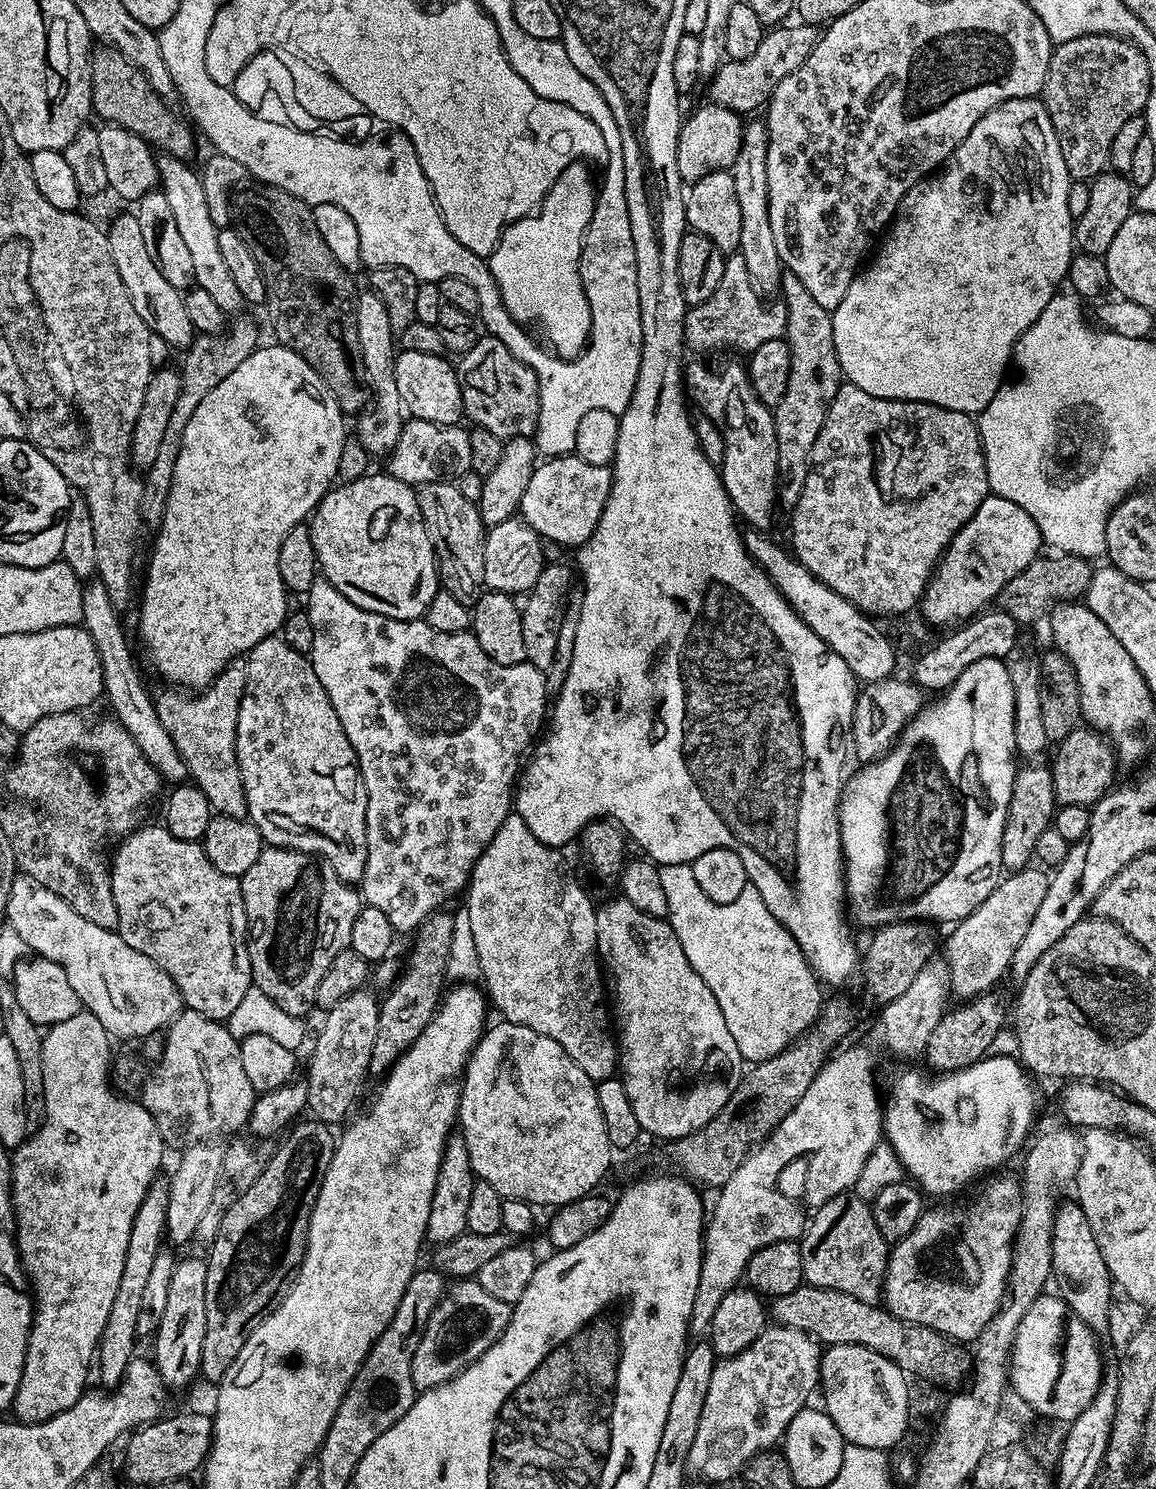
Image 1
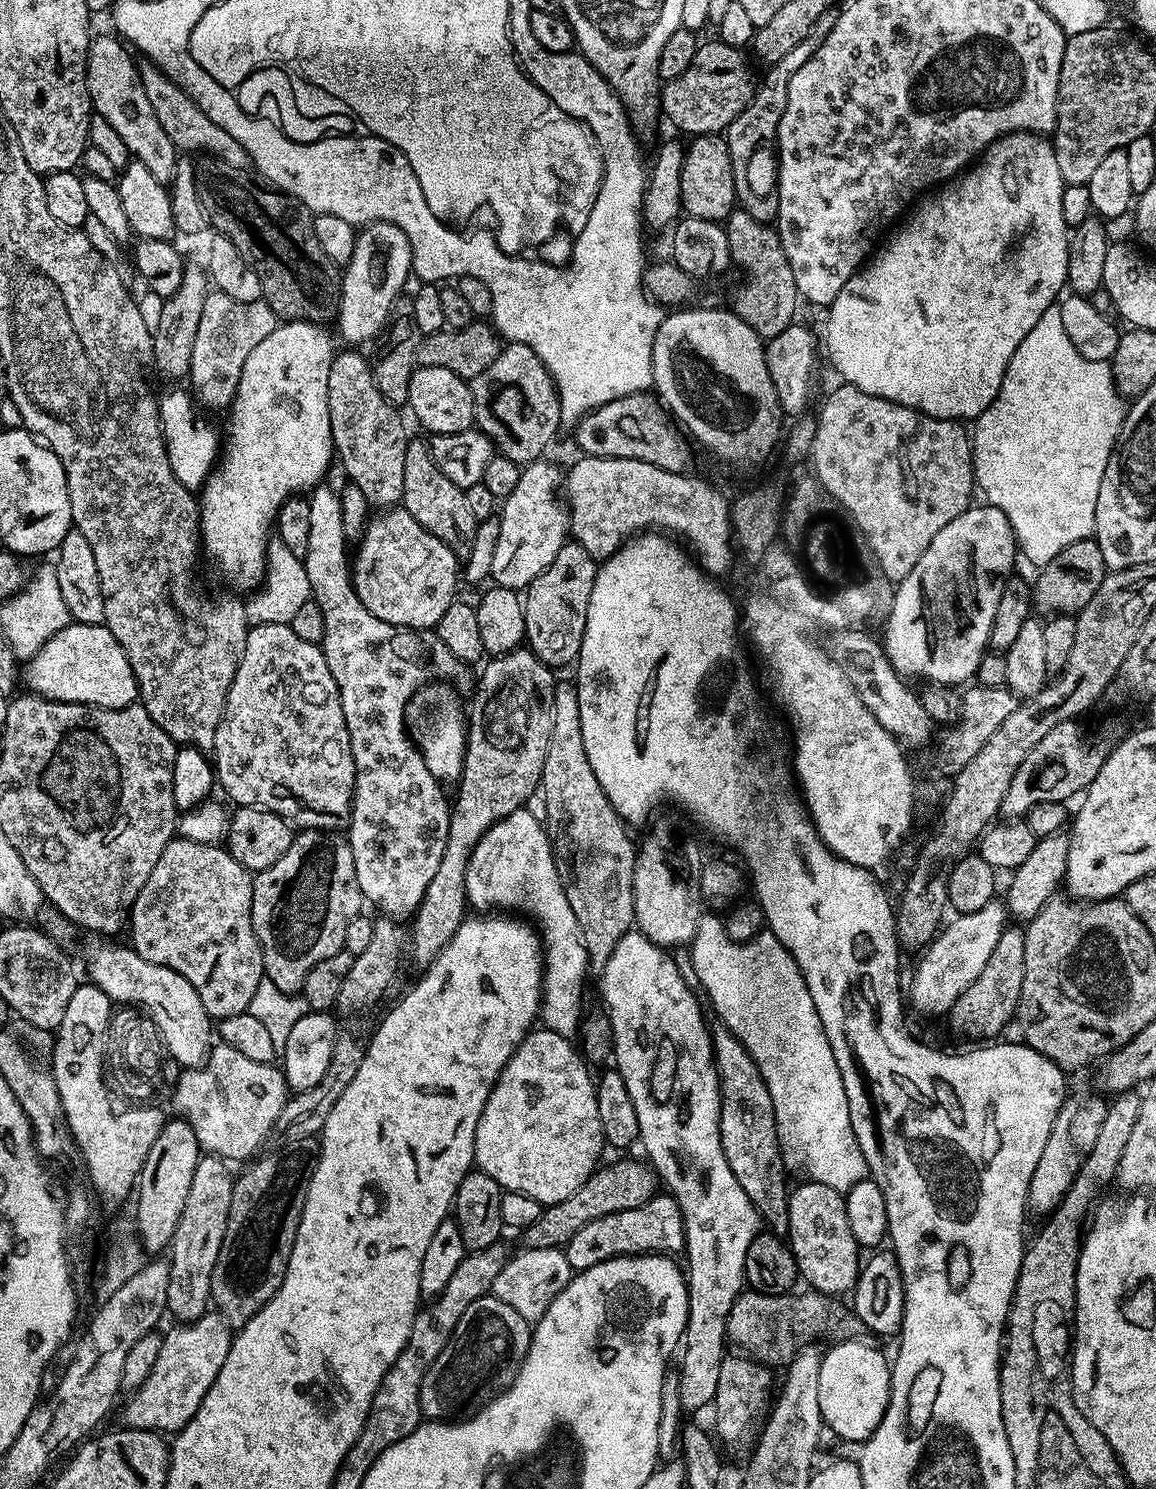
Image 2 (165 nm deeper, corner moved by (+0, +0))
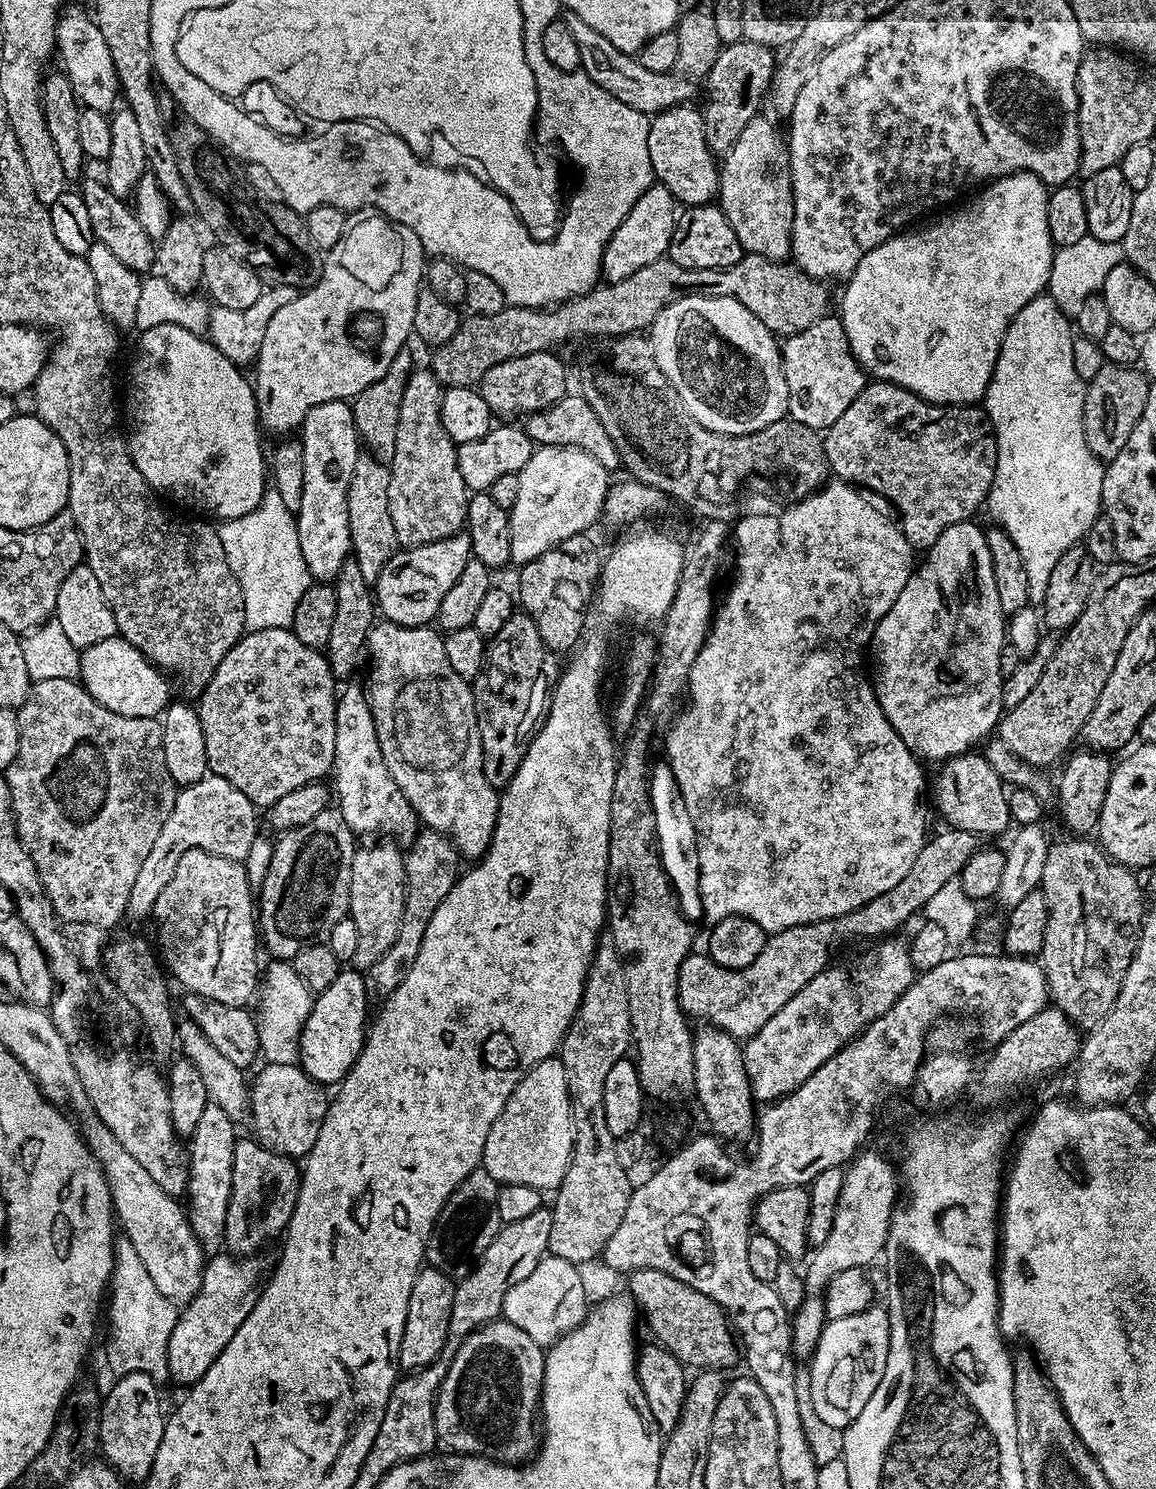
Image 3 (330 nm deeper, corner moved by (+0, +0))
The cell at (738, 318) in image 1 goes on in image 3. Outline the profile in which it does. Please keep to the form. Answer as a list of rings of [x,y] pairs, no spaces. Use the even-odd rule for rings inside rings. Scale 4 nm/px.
[[[758,114],[754,118],[750,118],[750,123],[747,124],[746,130],[742,130],[742,135],[739,136],[738,142],[734,142],[734,146],[722,157],[722,163],[719,165],[720,194],[718,197],[718,207],[726,214],[730,226],[734,226],[734,234],[738,234],[738,242],[742,242],[745,253],[762,254],[771,260],[787,261],[792,255],[792,231],[794,230],[794,198],[792,197],[792,179],[788,169],[788,142],[785,129],[781,125],[779,128],[775,124],[777,121],[771,115],[768,115],[769,117],[764,115]]]

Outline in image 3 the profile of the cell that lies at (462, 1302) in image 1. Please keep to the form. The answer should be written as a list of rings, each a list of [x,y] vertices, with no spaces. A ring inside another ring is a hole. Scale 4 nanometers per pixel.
[[[503,1318],[491,1320],[488,1324],[483,1324],[478,1330],[474,1330],[458,1346],[458,1354],[454,1354],[454,1362],[450,1362],[450,1370],[446,1370],[446,1378],[442,1378],[442,1386],[436,1395],[436,1409],[434,1410],[434,1422],[436,1423],[436,1439],[441,1445],[445,1444],[445,1449],[451,1450],[456,1454],[466,1456],[482,1456],[485,1460],[496,1460],[500,1464],[523,1465],[532,1459],[538,1451],[538,1441],[541,1439],[542,1432],[538,1427],[538,1421],[542,1416],[542,1397],[544,1395],[544,1358],[545,1349],[526,1330],[518,1330],[508,1320]]]

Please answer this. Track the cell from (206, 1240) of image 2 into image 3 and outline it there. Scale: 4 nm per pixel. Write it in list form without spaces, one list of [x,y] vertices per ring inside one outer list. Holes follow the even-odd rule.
[[[208,1103],[206,1110],[202,1110],[198,1127],[187,1141],[186,1155],[188,1158],[188,1190],[186,1193],[186,1211],[188,1221],[196,1237],[200,1239],[200,1246],[205,1257],[211,1258],[224,1248],[224,1227],[226,1226],[226,1206],[230,1206],[230,1190],[232,1189],[232,1175],[234,1174],[234,1146],[238,1139],[237,1125],[233,1124],[230,1114],[222,1110],[222,1106]]]

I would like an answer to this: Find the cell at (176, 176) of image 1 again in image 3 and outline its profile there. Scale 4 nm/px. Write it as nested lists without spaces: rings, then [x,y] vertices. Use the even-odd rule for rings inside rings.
[[[65,7],[56,21],[56,52],[58,60],[60,56],[64,63],[63,71],[70,78],[70,86],[74,86],[74,94],[81,105],[107,113],[117,103],[121,90],[114,70],[114,58],[110,58],[110,50],[95,19],[80,8]]]

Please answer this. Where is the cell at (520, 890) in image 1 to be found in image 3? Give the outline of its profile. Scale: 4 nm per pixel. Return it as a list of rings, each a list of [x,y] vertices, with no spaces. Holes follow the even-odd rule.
[[[387,622],[377,623],[368,636],[366,652],[370,660],[372,656],[372,669],[368,672],[368,684],[366,683],[368,705],[372,711],[374,726],[378,734],[378,746],[382,746],[382,758],[386,758],[386,770],[390,770],[394,782],[398,782],[402,794],[406,794],[406,798],[410,802],[410,806],[415,810],[417,817],[419,817],[423,823],[425,820],[425,822],[428,823],[425,825],[427,825],[431,831],[440,832],[444,836],[450,836],[452,838],[452,845],[460,851],[461,857],[463,857],[465,861],[479,861],[484,853],[488,851],[488,847],[492,841],[494,826],[498,818],[500,792],[493,784],[486,782],[486,774],[482,770],[482,738],[478,730],[476,703],[472,697],[472,688],[470,687],[469,681],[463,680],[458,674],[454,674],[454,670],[446,658],[444,636],[432,626],[411,628],[410,626],[402,626],[401,624],[389,624]]]

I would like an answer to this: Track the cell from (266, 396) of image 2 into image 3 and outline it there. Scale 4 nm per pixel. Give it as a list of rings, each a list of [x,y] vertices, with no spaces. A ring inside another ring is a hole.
[[[357,208],[356,211],[347,213],[347,217],[344,236],[338,242],[338,246],[331,248],[324,256],[324,269],[318,282],[311,288],[301,291],[300,296],[294,298],[294,302],[282,306],[282,310],[278,310],[278,314],[274,314],[274,318],[270,318],[266,338],[262,338],[262,350],[254,361],[254,369],[256,368],[254,391],[256,393],[256,410],[261,425],[267,431],[269,428],[272,432],[284,432],[280,434],[295,433],[303,425],[306,414],[310,414],[310,410],[314,410],[314,406],[331,400],[351,401],[358,394],[362,394],[362,390],[366,390],[366,386],[378,382],[378,378],[387,374],[394,358],[409,343],[408,336],[410,340],[413,335],[414,302],[418,302],[418,294],[426,280],[426,253],[418,234],[414,234],[414,230],[410,230],[410,226],[402,226],[398,222],[394,222],[377,208]]]

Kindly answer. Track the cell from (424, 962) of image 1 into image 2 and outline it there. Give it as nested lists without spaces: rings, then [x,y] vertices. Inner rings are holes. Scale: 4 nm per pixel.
[[[521,646],[507,652],[501,656],[493,656],[487,661],[489,664],[480,672],[480,681],[476,684],[476,693],[472,696],[472,709],[466,712],[466,743],[464,745],[464,764],[459,770],[458,779],[460,785],[456,788],[456,800],[451,801],[450,811],[448,813],[448,837],[446,838],[446,850],[442,850],[442,862],[438,862],[438,871],[434,873],[434,878],[430,881],[430,886],[426,886],[426,894],[422,898],[422,902],[416,908],[414,917],[411,919],[412,924],[412,944],[410,940],[410,956],[412,952],[412,960],[417,964],[420,970],[428,967],[434,962],[434,958],[438,958],[440,951],[446,946],[446,942],[450,942],[450,938],[458,930],[458,926],[466,918],[464,908],[469,907],[468,895],[466,894],[466,866],[470,860],[470,854],[474,846],[478,844],[481,837],[484,836],[486,830],[490,826],[496,824],[502,818],[506,818],[514,810],[525,807],[532,796],[532,791],[540,788],[540,775],[542,774],[542,766],[546,762],[546,746],[550,742],[550,714],[554,704],[554,690],[558,683],[557,677],[554,678],[553,669],[546,667],[533,652],[528,651],[527,647]]]

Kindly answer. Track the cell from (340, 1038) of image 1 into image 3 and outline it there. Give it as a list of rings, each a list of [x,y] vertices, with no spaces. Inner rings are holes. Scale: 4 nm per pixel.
[[[384,842],[388,844],[368,844],[357,847],[354,854],[354,862],[350,866],[350,902],[348,903],[348,916],[354,922],[355,928],[358,929],[358,946],[356,947],[354,958],[350,961],[351,967],[356,970],[367,970],[375,966],[376,963],[394,946],[394,938],[398,938],[398,925],[402,922],[402,910],[404,909],[404,889],[406,887],[406,877],[404,874],[404,857],[401,845],[396,842]]]

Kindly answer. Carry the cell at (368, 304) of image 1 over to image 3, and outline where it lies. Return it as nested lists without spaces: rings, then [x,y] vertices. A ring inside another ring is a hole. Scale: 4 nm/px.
[[[361,454],[354,462],[354,474],[350,478],[350,490],[346,498],[346,510],[350,518],[351,557],[362,569],[362,578],[375,585],[377,578],[392,555],[398,550],[394,521],[390,518],[390,474],[391,467],[375,460],[373,456]]]

